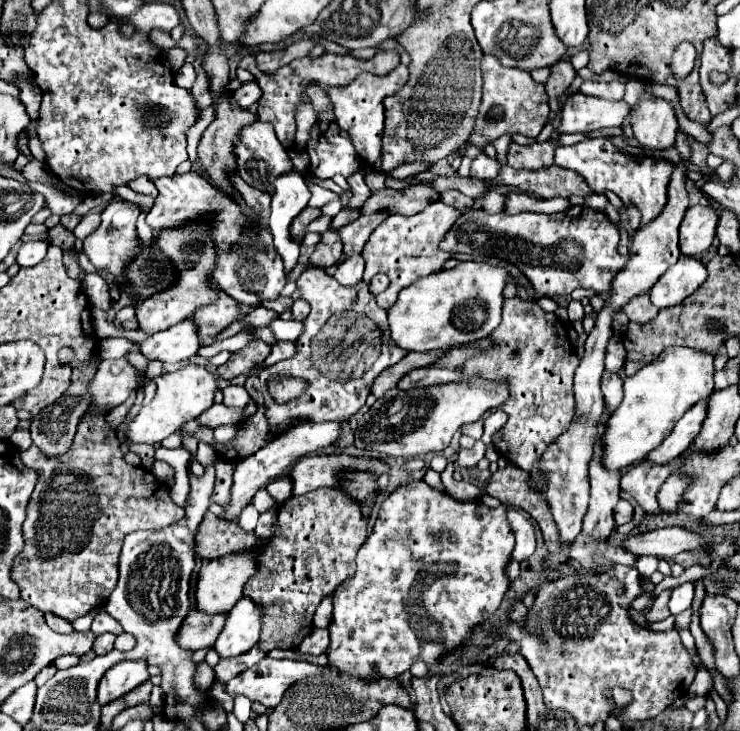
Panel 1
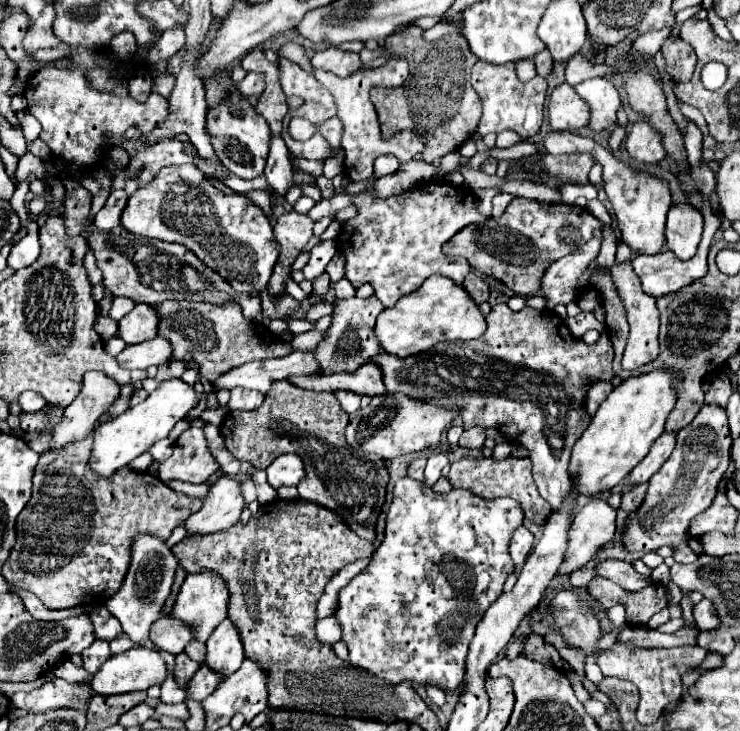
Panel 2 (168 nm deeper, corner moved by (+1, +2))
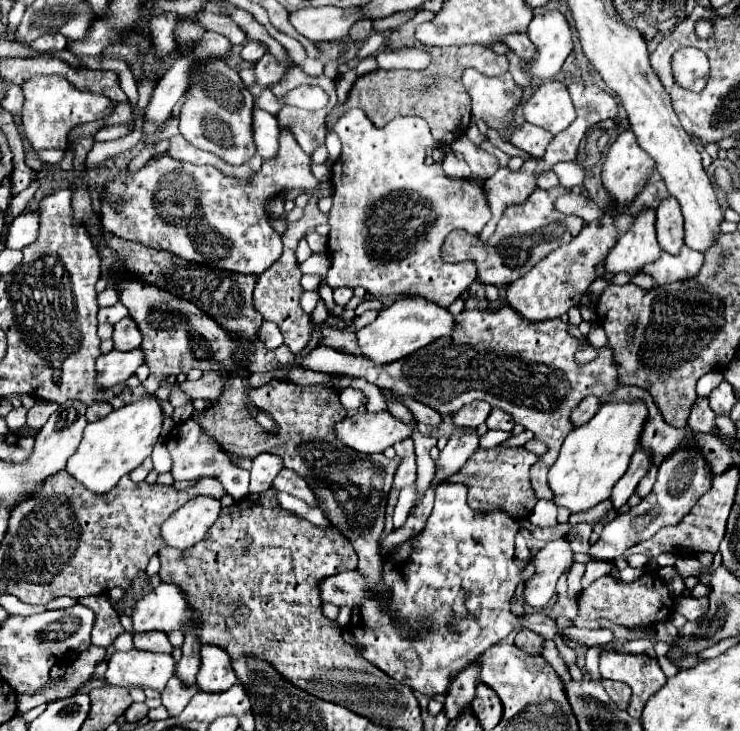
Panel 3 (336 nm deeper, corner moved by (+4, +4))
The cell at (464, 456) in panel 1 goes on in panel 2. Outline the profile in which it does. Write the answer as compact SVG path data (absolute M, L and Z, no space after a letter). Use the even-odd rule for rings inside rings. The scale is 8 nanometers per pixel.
M470 428L470 430L464 430L464 434L460 438L460 446L468 448L468 450L482 450L484 440L486 440L486 436L484 436L482 428Z

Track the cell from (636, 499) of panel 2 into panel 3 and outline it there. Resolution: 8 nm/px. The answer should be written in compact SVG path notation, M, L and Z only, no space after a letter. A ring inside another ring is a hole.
M651 466L651 472L649 472L647 476L643 476L643 480L639 482L639 486L637 486L635 494L639 494L641 498L643 498L643 496L647 496L647 494L651 492L653 484L655 484L655 476L657 476L657 466Z

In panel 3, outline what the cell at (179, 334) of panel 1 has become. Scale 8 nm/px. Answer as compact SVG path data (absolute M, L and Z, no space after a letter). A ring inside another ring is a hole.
M139 348L131 352L111 350L109 354L97 358L95 362L97 380L95 382L101 390L107 390L111 386L125 382L129 376L133 376L141 364L143 364L143 352Z

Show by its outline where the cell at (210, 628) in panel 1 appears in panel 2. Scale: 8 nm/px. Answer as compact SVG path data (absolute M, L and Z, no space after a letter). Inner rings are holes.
M166 616L166 618L160 618L158 622L152 624L150 638L158 648L176 656L176 654L184 652L186 644L194 642L194 632L188 624L182 624L180 620Z

